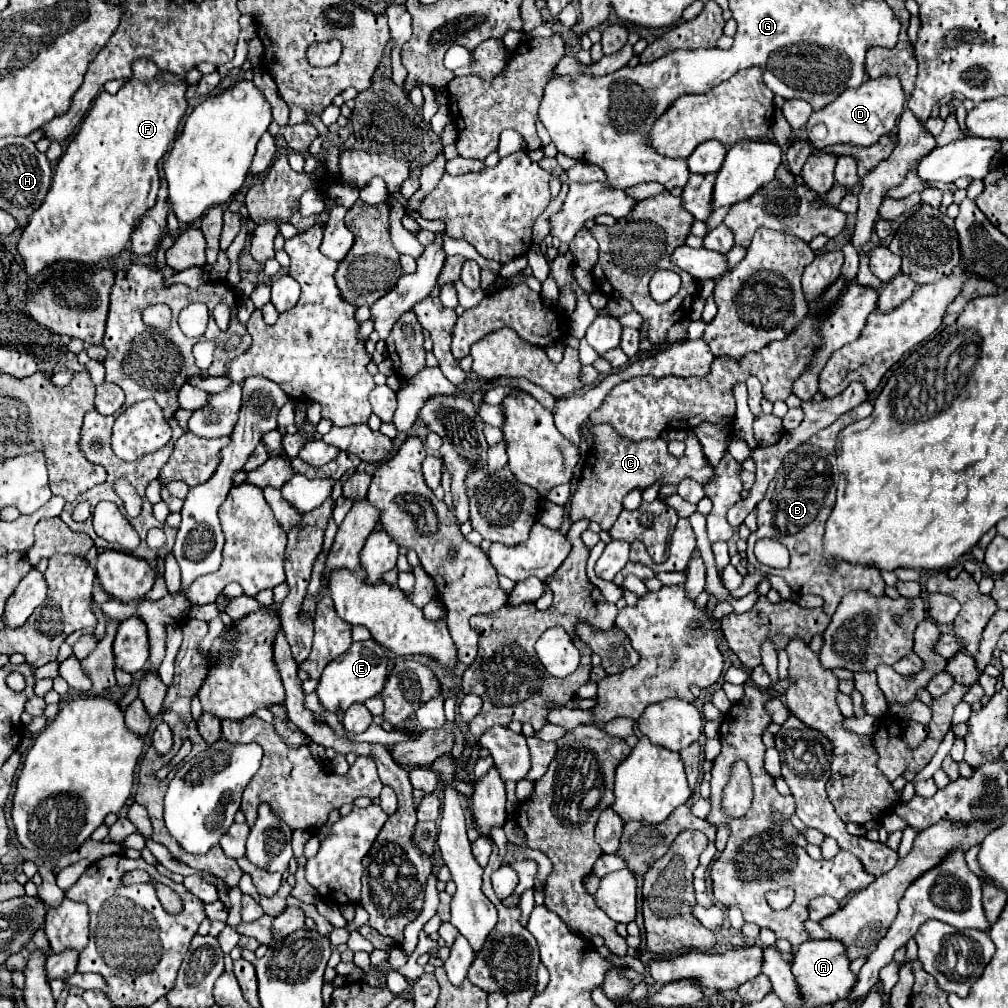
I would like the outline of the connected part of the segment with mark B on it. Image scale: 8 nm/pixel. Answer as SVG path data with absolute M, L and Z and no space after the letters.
M866 401L866 403L858 405L858 407L854 407L852 411L844 413L842 417L838 417L832 425L828 425L828 427L822 429L822 431L818 431L818 433L812 435L806 443L802 443L796 451L792 451L792 453L788 453L788 455L784 457L782 467L780 467L780 471L776 471L776 477L772 479L766 497L764 497L764 499L758 503L758 507L756 507L756 509L758 509L758 531L748 537L748 563L752 563L752 565L758 565L758 563L760 563L756 561L756 557L754 557L754 543L756 543L758 539L770 537L770 539L776 539L776 541L780 541L782 545L788 547L790 563L786 569L776 569L776 571L782 571L782 573L777 576L782 576L785 581L788 577L788 585L789 581L792 581L792 589L794 589L796 593L802 595L820 595L820 597L824 599L824 611L826 611L828 615L832 615L832 613L836 611L836 607L840 605L842 597L848 595L848 593L852 593L852 591L866 591L866 593L872 593L872 595L876 595L876 597L886 597L886 593L884 593L886 583L884 583L880 571L876 571L874 567L860 567L860 565L858 565L858 567L856 567L856 565L852 567L852 565L846 565L846 563L828 563L828 561L824 559L824 555L822 555L824 523L826 523L826 519L828 519L828 515L830 515L830 511L832 511L832 507L834 507L836 485L838 485L838 477L840 477L840 471L838 471L838 467L836 467L836 453L834 453L834 451L836 451L836 437L838 437L838 433L840 433L842 427L846 427L846 425L850 425L850 423L854 423L854 421L860 421L860 419L868 417L870 413L872 413L872 405Z

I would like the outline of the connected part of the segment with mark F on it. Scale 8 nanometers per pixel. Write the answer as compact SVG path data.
M138 59L134 65L134 75L116 93L100 93L78 131L68 141L64 155L56 163L56 173L52 177L50 191L44 203L30 215L28 225L22 231L18 243L18 255L24 261L24 271L28 277L36 279L46 267L56 261L74 261L86 267L100 263L102 259L116 257L130 241L132 231L138 227L140 219L148 209L154 207L158 195L158 159L168 151L170 141L176 139L180 119L186 111L186 83L182 77L172 73L160 73L158 67L148 63L148 59Z

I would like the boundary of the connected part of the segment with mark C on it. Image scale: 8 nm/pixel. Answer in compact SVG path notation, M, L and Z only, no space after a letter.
M596 425L592 427L592 433L596 439L586 455L578 489L570 501L570 523L576 523L580 519L596 521L604 531L608 531L622 511L622 499L636 487L646 489L656 481L680 483L684 477L692 477L700 485L706 485L714 479L714 467L708 463L708 459L704 459L704 451L700 451L700 441L696 439L694 429L686 433L686 451L682 459L672 457L662 439L644 439L640 443L624 441L610 425Z

